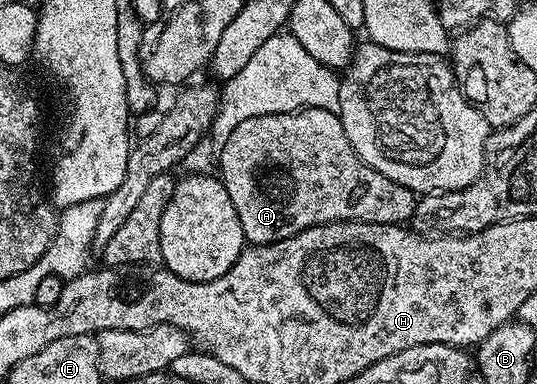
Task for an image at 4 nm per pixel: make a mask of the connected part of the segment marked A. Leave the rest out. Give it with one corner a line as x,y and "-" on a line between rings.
304,107
299,111
274,113
268,116
251,117
243,121
230,133
230,139
224,148
218,153
218,175
224,180
226,193
230,193
230,201
234,201
234,209
238,209
238,221
242,221
242,233
249,244
277,243
286,237
294,237
311,227
317,227
323,223
343,223
351,221
354,223
394,223
404,225
412,218
416,211
417,196
410,189
398,185
398,181
390,181
390,177
382,177
370,165
366,165
358,157
358,153
350,145
346,137
346,129
342,129
342,121
339,114
320,108

